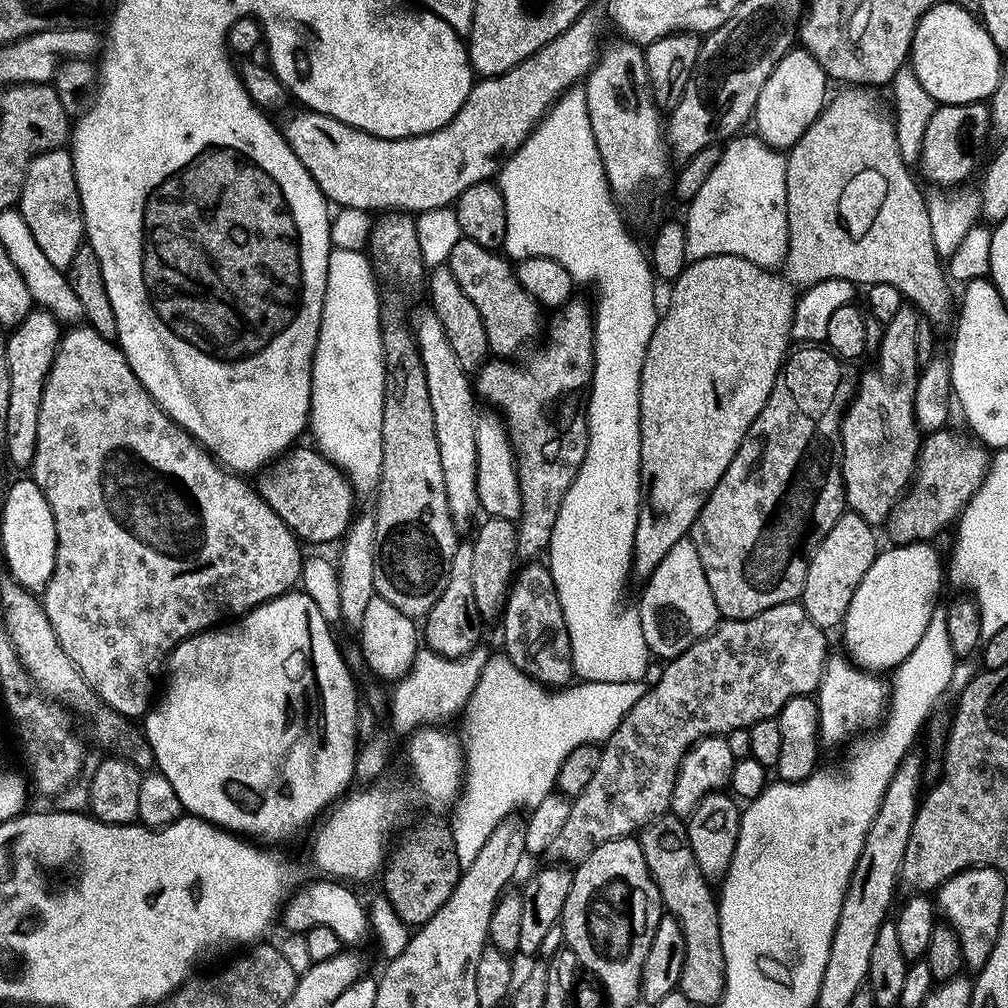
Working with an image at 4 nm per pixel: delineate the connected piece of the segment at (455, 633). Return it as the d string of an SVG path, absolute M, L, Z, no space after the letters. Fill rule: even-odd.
M461 543L456 552L452 555L452 561L448 563L448 581L434 606L428 611L427 616L422 620L422 640L429 644L431 651L445 660L459 661L480 640L480 611L474 602L474 578L472 577L472 546L471 543Z

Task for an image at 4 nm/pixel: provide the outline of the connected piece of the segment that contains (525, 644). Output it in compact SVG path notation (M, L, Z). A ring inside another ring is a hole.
M544 562L525 564L528 565L515 573L508 590L508 600L504 603L502 652L518 670L524 671L537 683L545 686L564 686L574 676L572 651L552 571Z

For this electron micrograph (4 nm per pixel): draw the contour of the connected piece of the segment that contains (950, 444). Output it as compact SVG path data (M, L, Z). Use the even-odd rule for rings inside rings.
M948 430L929 432L921 439L920 455L916 461L914 479L904 495L896 501L892 513L888 515L886 529L893 545L918 544L931 541L931 536L936 536L948 523L955 521L963 512L964 507L972 501L972 495L980 489L984 481L984 474L988 471L990 456L979 443L963 444L956 436L951 436Z

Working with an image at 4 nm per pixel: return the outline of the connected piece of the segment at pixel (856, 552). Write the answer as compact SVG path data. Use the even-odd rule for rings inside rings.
M846 510L834 522L830 534L822 538L808 562L806 582L799 603L804 605L806 614L818 627L825 630L839 629L848 613L850 602L856 593L856 587L866 578L866 570L876 560L876 536L873 525L867 524L858 513Z

